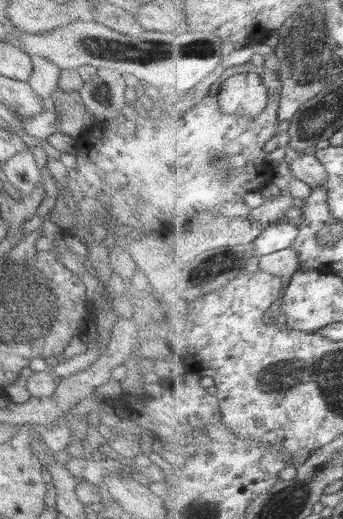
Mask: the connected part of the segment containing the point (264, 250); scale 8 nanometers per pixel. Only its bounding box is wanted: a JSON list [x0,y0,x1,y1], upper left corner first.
[253,220,300,257]

